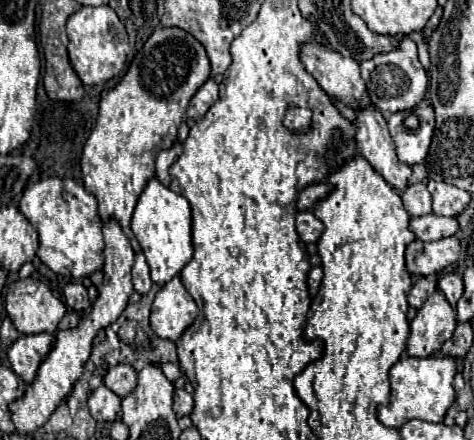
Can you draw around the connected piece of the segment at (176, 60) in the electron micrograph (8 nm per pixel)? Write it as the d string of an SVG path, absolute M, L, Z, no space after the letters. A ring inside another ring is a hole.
M157 27L151 37L145 41L143 49L135 55L131 61L127 73L123 79L109 91L101 93L99 103L99 115L93 127L93 133L85 141L83 153L81 153L81 173L83 183L89 193L93 193L99 201L99 215L103 221L109 217L115 217L127 237L131 239L134 251L141 251L141 247L133 231L129 227L133 209L137 205L137 199L147 185L147 181L155 175L155 155L163 149L169 149L177 137L177 129L185 117L185 109L195 95L195 91L209 79L209 57L205 53L205 47L187 31L179 27Z

